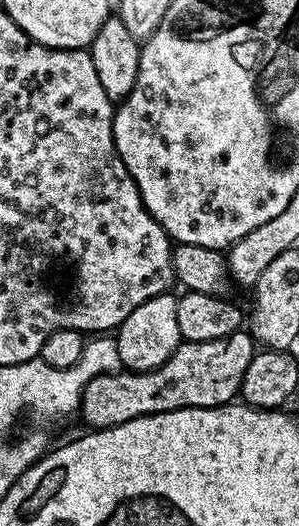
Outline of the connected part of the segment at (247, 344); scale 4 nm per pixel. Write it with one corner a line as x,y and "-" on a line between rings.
239,330
224,340
208,342
183,342
154,372
131,372
119,370
106,372
102,376
92,378
82,395
80,416
90,423
91,429
111,428
141,416
151,416
157,412
171,412
181,408
215,408
221,404
231,403
239,395
242,379
252,362
256,351
256,341
249,331

